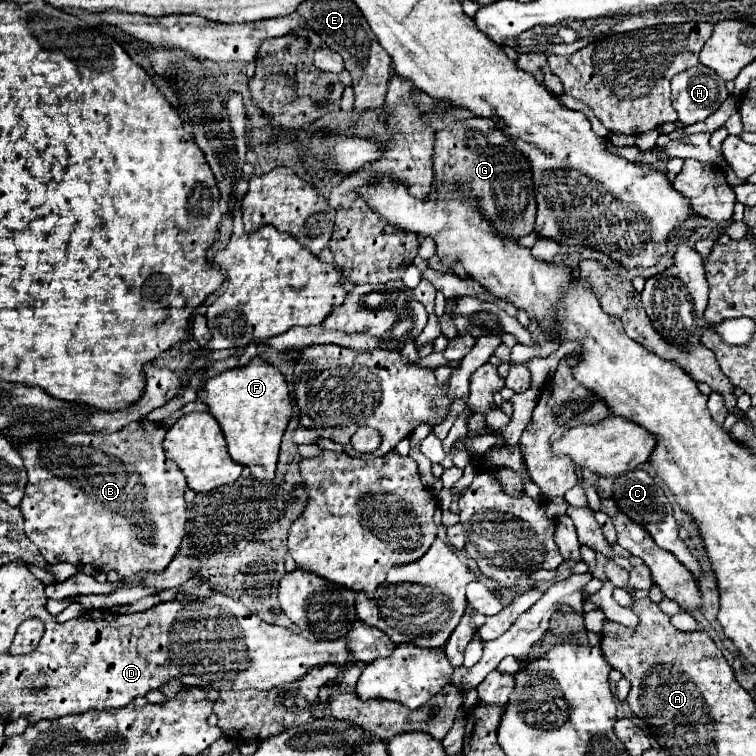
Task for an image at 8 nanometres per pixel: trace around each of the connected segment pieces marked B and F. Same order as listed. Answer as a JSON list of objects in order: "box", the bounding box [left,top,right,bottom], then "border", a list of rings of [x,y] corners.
[{"box":[16,420,188,586],"border":[[[140,420],[140,422],[128,424],[126,428],[114,432],[114,434],[74,434],[74,440],[78,440],[74,444],[62,444],[52,438],[40,438],[40,440],[30,440],[26,444],[16,444],[16,448],[24,460],[24,466],[28,470],[28,486],[24,490],[24,498],[20,504],[20,510],[24,514],[24,534],[38,546],[40,554],[44,556],[44,560],[48,564],[58,564],[58,562],[70,562],[76,566],[92,564],[98,572],[104,572],[104,574],[116,570],[120,574],[120,580],[136,586],[136,584],[140,584],[140,578],[138,578],[140,572],[160,574],[172,562],[172,558],[176,556],[176,552],[182,544],[182,538],[186,534],[184,528],[186,528],[188,518],[186,518],[184,492],[188,486],[186,486],[186,478],[180,472],[180,468],[172,460],[166,458],[166,452],[162,446],[164,436],[166,436],[166,430],[160,424]]]},{"box":[198,356,292,484],"border":[[[256,356],[242,368],[232,368],[208,378],[198,390],[198,400],[208,404],[210,414],[218,420],[232,460],[248,466],[256,480],[270,484],[276,474],[282,434],[292,418],[292,398],[280,370]]]}]

